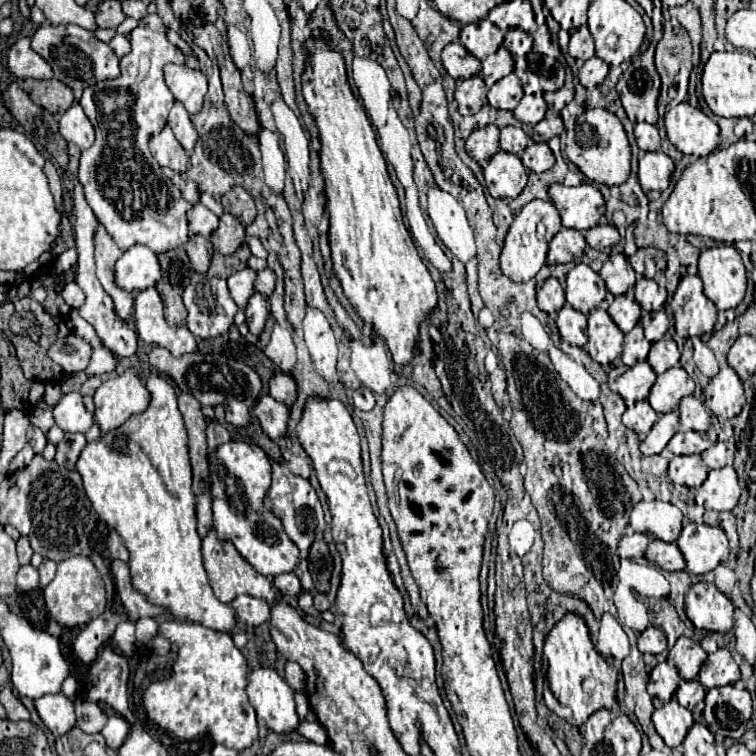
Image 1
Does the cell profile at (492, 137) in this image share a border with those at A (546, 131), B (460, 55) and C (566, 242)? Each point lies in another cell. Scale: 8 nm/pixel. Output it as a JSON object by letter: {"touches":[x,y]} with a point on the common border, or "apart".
{"A":"apart","B":"apart","C":"apart"}

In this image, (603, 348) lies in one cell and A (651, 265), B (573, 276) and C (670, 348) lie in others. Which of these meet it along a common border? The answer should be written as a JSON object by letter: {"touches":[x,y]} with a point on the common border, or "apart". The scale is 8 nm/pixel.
{"A":"apart","B":{"touches":[594,309]},"C":"apart"}

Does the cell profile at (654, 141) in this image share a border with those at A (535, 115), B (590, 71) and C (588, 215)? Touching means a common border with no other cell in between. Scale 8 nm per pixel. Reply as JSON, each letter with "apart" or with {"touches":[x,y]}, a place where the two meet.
{"A":"apart","B":"apart","C":"apart"}

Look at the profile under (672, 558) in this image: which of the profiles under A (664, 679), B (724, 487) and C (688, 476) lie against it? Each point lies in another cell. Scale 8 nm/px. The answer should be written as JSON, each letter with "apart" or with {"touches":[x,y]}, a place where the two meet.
{"A":"apart","B":"apart","C":"apart"}

